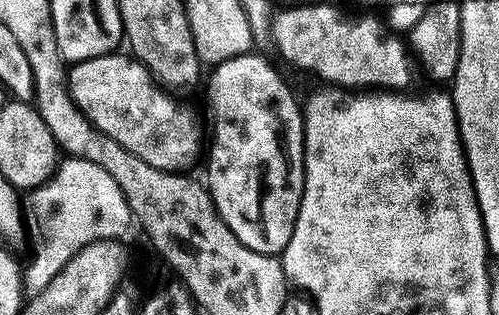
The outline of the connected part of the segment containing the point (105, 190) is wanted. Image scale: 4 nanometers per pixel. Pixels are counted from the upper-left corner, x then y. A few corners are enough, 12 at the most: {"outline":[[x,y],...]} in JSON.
{"outline":[[64,158],[30,195],[42,293],[82,247],[133,223],[117,181]]}

